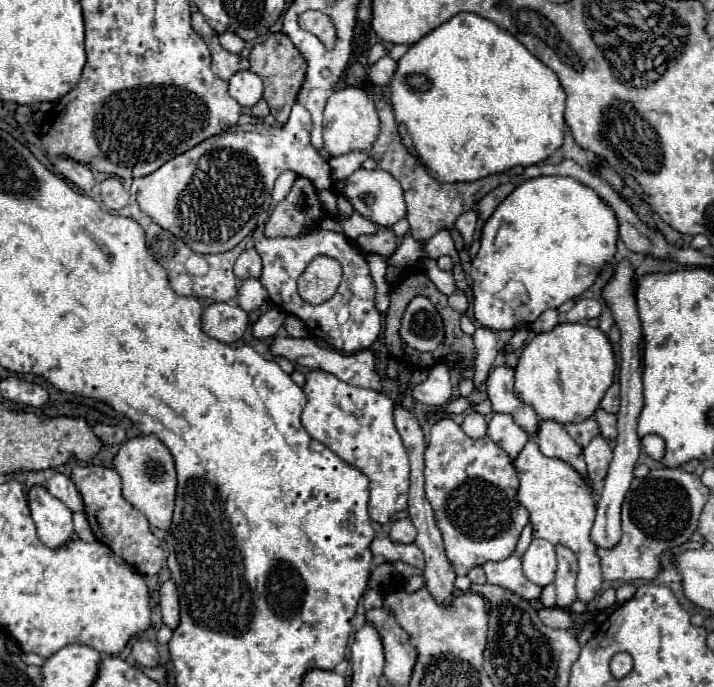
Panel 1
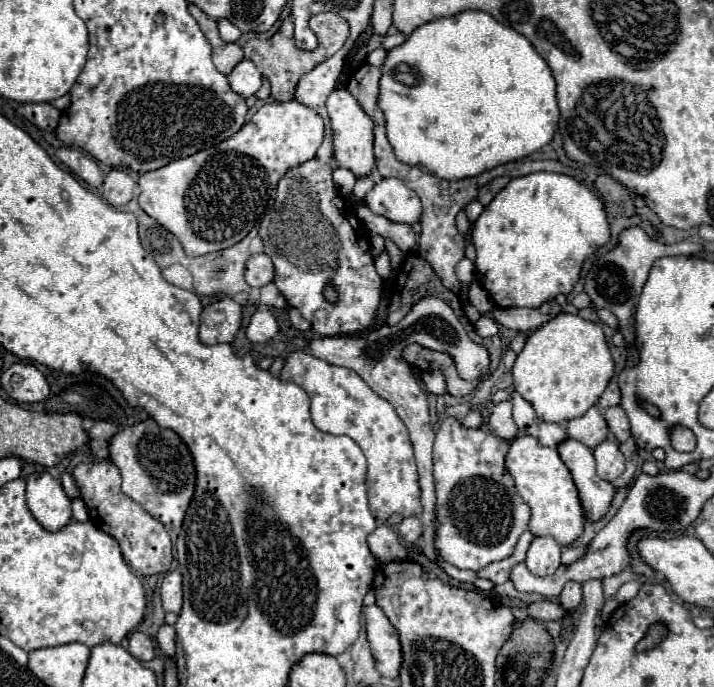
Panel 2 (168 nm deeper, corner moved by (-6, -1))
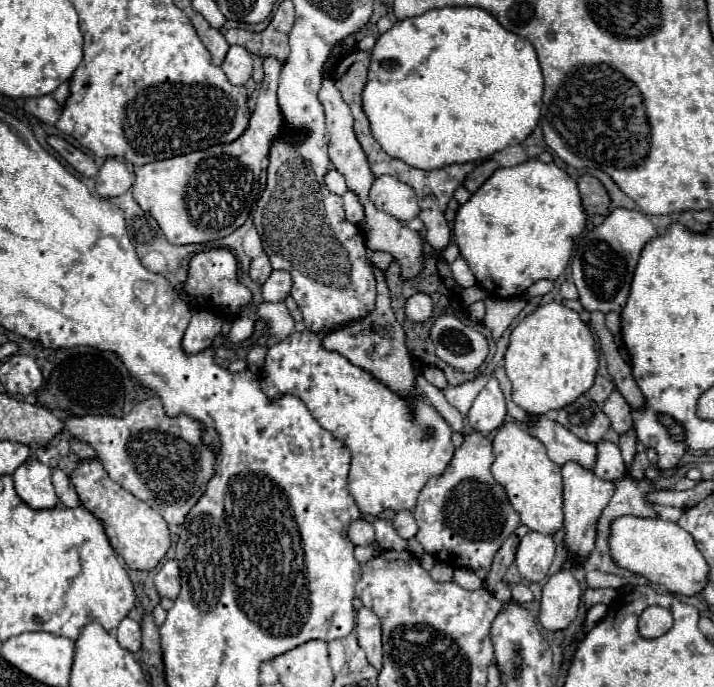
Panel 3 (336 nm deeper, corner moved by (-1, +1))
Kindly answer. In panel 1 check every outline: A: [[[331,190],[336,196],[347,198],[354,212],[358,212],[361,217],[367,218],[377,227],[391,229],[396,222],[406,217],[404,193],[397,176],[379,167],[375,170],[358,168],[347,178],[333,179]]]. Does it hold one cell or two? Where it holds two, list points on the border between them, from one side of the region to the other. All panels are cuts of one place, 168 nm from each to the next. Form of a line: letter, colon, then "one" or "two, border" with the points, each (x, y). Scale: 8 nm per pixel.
A: one

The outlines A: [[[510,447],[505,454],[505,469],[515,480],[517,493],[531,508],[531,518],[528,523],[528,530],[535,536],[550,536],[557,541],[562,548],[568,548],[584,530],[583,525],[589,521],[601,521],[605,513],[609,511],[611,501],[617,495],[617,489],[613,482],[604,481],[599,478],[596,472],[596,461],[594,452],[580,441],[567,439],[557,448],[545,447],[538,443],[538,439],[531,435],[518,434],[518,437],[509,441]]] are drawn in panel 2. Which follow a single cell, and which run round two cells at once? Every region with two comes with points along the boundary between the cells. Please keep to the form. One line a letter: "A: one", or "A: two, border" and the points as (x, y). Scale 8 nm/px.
A: two, border (556, 448), (572, 477), (585, 519)

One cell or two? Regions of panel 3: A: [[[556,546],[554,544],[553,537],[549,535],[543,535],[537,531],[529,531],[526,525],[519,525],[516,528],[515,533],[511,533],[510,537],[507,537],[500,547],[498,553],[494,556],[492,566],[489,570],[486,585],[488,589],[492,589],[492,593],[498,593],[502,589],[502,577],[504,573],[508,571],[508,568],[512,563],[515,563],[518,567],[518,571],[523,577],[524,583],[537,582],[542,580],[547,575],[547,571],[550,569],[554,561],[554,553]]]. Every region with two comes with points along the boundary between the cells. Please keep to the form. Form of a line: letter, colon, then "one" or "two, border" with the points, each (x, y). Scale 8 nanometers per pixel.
A: two, border (529, 532), (519, 541), (515, 548), (515, 562)

